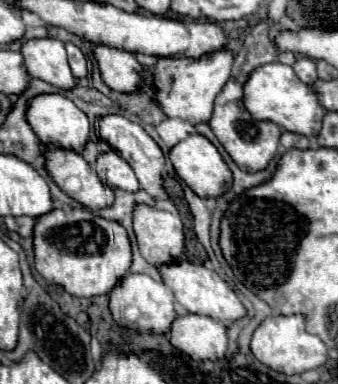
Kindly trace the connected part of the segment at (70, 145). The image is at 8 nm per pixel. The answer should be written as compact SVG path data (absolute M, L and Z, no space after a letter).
M48 93L48 95L34 97L28 105L26 119L28 119L28 123L32 125L32 129L36 131L36 135L40 137L40 141L44 145L62 147L62 149L82 153L86 143L88 143L88 135L90 135L90 127L92 127L88 117L68 97L64 97L60 93Z

